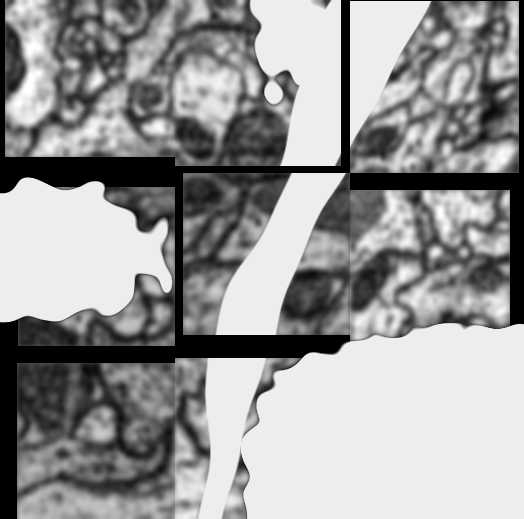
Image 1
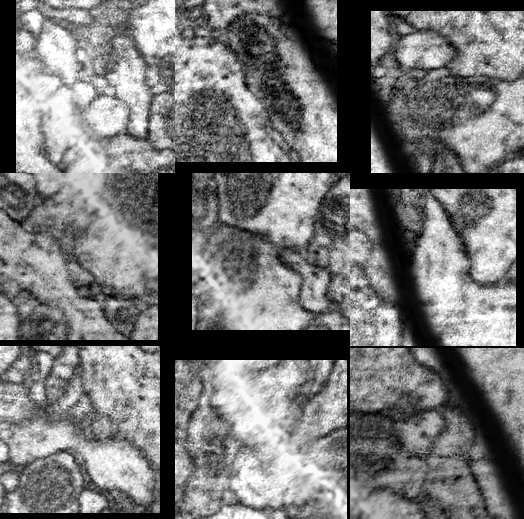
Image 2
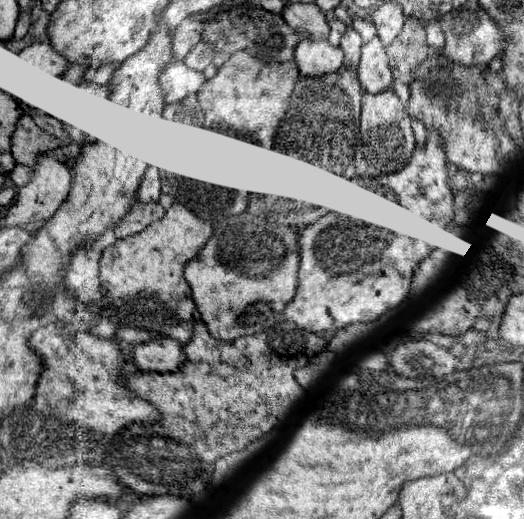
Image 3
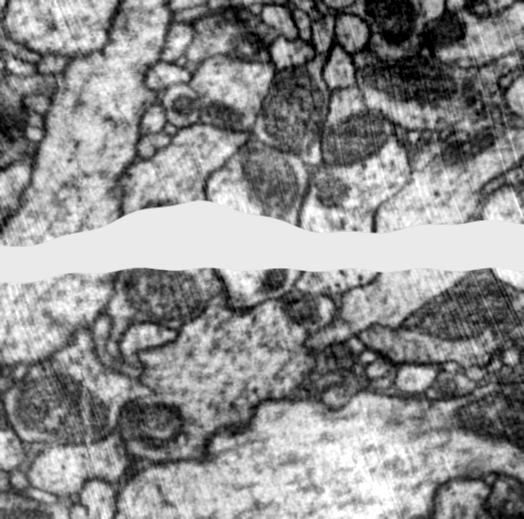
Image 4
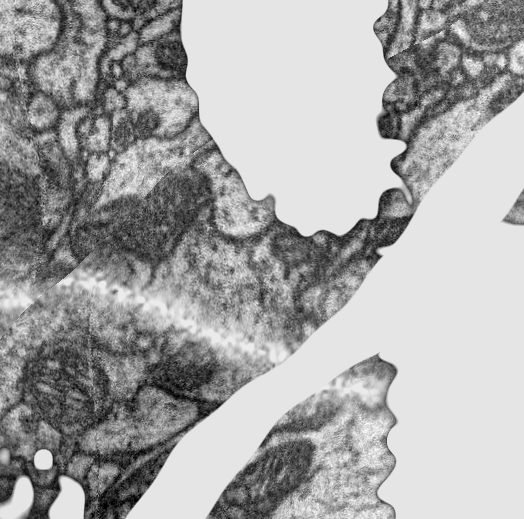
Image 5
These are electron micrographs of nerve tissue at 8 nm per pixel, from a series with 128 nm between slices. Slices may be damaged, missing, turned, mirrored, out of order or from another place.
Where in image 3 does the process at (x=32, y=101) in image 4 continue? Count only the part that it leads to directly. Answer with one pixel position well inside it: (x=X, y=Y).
(x=30, y=139)

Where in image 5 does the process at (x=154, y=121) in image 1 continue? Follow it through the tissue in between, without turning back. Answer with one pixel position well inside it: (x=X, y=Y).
(x=96, y=134)

